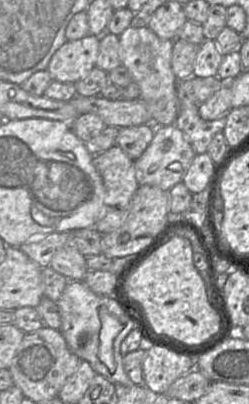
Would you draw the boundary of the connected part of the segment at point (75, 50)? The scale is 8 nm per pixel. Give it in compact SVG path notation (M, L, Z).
M100 36L67 41L52 57L47 71L53 81L76 84L85 79L97 65Z

